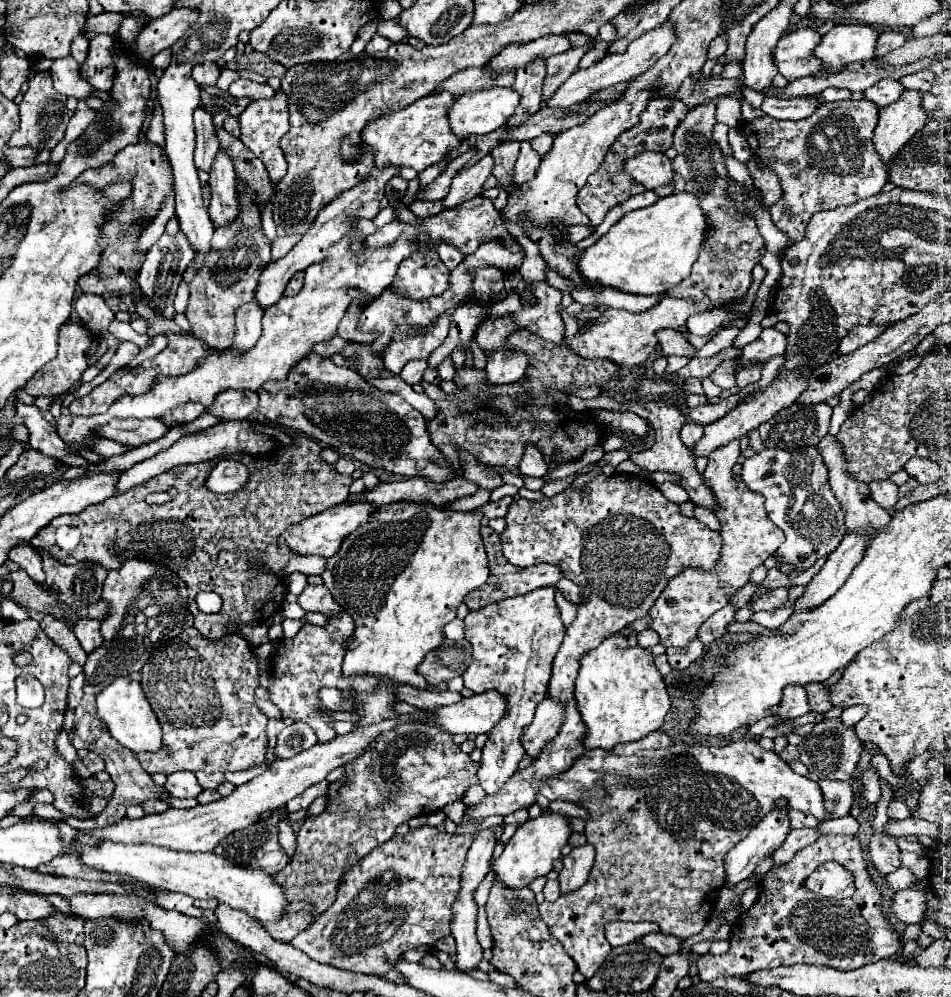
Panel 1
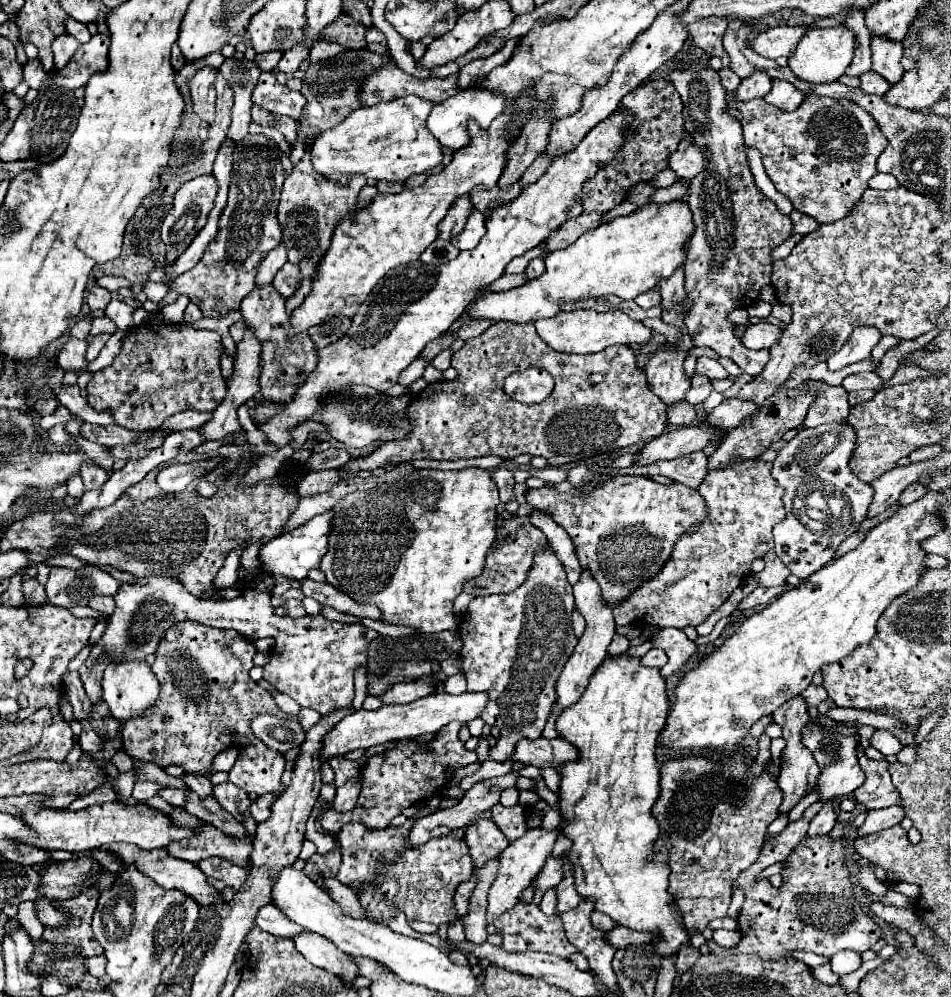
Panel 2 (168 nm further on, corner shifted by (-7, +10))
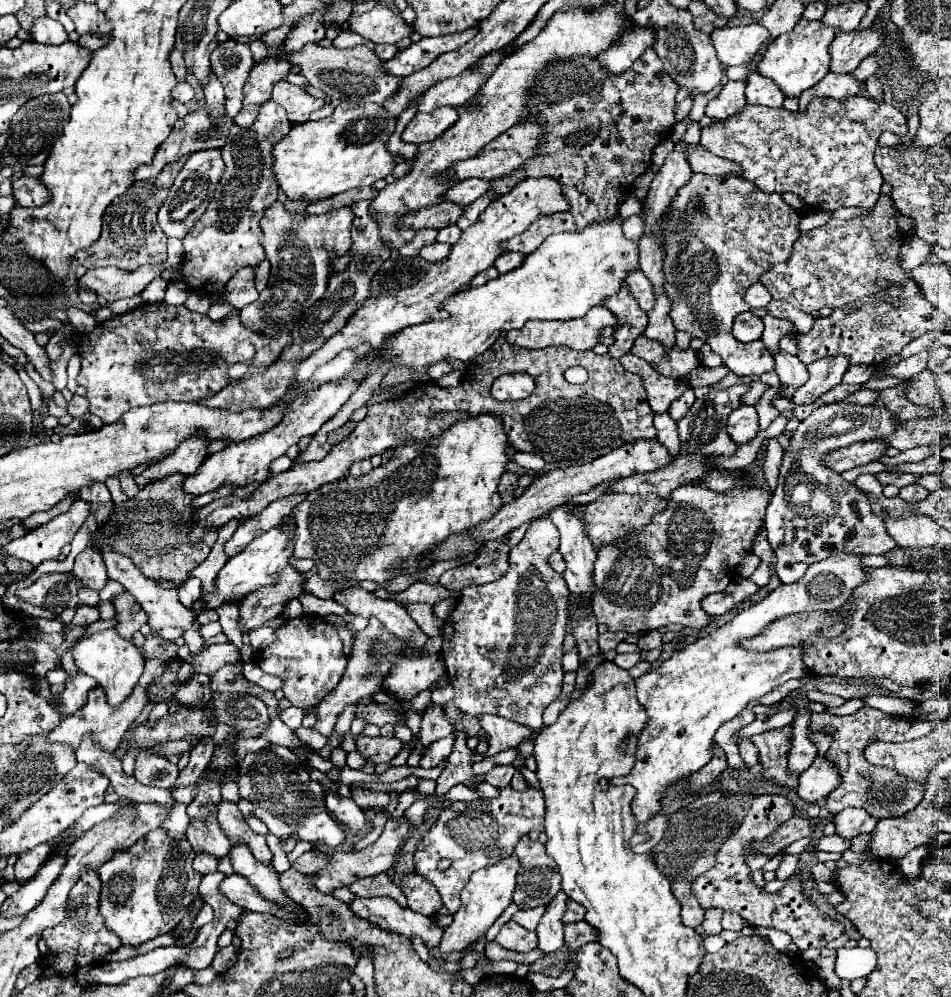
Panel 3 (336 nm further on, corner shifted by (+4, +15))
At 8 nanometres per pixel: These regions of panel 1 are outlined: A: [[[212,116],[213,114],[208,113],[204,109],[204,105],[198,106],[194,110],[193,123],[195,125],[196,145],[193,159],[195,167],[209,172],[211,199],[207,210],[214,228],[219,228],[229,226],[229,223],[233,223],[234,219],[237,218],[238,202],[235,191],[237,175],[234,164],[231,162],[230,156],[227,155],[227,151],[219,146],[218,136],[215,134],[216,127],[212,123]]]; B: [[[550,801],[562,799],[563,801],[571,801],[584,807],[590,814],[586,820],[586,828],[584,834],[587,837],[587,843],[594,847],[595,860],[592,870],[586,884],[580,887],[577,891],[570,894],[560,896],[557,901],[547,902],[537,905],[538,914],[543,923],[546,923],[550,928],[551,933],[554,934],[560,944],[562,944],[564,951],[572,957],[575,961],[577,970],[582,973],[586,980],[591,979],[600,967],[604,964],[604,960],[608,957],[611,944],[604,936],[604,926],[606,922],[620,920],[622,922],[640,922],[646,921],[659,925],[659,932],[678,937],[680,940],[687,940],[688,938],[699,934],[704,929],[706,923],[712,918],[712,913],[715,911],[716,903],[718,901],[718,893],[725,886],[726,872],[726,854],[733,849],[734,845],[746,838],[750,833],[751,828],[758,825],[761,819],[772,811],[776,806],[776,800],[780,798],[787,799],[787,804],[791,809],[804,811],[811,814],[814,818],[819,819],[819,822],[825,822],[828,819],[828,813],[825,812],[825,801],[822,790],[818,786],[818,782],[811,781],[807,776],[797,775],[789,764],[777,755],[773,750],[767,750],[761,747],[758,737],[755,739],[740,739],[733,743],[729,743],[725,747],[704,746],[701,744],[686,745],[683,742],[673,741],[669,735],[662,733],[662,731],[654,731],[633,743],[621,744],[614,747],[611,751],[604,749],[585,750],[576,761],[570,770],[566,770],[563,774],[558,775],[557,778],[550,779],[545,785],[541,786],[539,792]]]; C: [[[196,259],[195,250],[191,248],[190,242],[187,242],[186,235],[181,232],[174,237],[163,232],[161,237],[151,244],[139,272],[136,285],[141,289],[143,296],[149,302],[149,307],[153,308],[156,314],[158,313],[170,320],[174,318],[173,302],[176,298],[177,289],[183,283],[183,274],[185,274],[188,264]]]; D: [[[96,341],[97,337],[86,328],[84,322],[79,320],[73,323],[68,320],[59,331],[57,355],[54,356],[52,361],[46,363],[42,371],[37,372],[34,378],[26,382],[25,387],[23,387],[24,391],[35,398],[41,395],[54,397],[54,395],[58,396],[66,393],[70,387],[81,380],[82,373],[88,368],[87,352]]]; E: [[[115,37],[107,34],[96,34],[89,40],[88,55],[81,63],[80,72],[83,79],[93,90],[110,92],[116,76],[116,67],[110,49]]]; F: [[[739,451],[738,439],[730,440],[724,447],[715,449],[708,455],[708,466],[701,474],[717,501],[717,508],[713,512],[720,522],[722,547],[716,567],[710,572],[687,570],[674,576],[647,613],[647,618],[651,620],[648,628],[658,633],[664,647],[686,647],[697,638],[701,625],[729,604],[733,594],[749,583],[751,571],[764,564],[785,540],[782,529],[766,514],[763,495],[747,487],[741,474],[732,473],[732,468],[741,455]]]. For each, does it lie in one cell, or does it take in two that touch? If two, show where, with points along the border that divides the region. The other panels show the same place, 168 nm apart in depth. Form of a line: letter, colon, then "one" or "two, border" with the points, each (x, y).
A: two, border (220, 147), (214, 156), (209, 171)
B: one
C: one
D: one
E: one
F: one

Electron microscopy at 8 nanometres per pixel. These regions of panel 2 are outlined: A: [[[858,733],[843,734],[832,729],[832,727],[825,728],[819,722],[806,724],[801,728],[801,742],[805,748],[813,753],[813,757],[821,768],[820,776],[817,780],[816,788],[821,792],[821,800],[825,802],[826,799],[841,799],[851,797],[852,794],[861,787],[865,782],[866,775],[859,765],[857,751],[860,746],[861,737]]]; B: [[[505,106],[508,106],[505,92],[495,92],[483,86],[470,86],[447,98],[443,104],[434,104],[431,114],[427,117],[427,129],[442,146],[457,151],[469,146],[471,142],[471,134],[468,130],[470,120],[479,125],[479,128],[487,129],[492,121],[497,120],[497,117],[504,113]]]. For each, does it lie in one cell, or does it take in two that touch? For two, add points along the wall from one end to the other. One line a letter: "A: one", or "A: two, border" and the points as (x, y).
A: one
B: one

